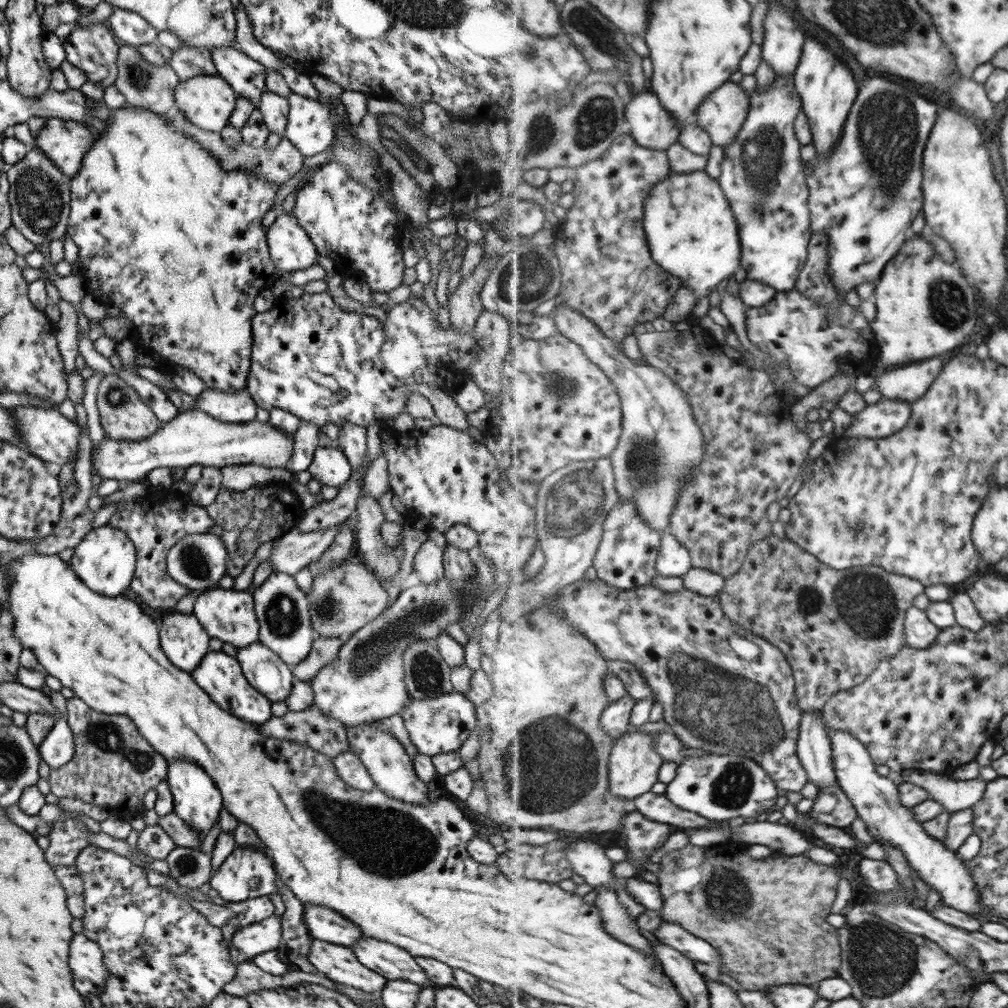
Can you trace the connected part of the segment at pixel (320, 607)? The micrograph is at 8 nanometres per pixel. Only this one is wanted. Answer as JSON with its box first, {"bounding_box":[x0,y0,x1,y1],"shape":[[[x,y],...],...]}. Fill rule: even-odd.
{"bounding_box":[305,562,387,637],"shape":[[[343,562],[329,570],[315,575],[311,581],[311,590],[305,592],[308,605],[309,620],[311,628],[318,636],[346,637],[359,630],[370,620],[374,620],[382,613],[387,604],[387,594],[385,589],[380,586],[380,582],[371,570],[364,565],[357,565]]]}

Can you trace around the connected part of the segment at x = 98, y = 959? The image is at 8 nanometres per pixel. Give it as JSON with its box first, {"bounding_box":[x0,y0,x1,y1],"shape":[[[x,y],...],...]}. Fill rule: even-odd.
{"bounding_box":[67,933,107,998],"shape":[[[81,933],[74,934],[69,942],[67,966],[71,970],[73,988],[83,996],[93,994],[99,998],[107,978],[107,967],[103,967],[103,955],[95,941],[88,940]]]}

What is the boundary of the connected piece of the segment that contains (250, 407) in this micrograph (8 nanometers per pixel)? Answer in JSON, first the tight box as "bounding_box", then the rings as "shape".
{"bounding_box":[190,388,257,423],"shape":[[[207,388],[194,398],[190,409],[200,410],[221,422],[243,423],[254,418],[257,406],[244,389],[221,392]]]}

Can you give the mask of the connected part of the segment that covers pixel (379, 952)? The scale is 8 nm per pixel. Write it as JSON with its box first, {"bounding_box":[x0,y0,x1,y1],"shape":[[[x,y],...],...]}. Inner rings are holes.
{"bounding_box":[353,936,436,988],"shape":[[[361,936],[353,946],[353,956],[362,966],[383,976],[385,980],[407,981],[421,988],[428,985],[436,988],[413,961],[413,957],[393,944]]]}

